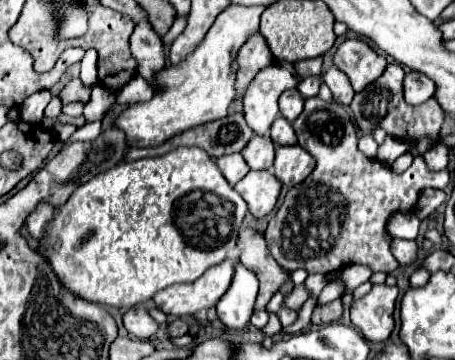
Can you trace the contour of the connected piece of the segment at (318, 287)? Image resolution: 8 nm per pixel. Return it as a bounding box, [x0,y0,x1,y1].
[304,274,327,292]

